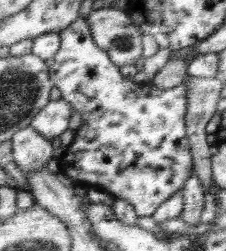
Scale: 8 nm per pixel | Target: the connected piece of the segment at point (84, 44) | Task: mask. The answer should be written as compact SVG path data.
M80 16L68 29L62 31L61 35L63 44L61 50L54 58L53 66L51 66L52 79L55 81L55 86L61 90L62 97L67 99L71 105L74 105L74 111L81 114L83 121L83 125L80 127L80 130L77 131L71 145L66 149L61 159L63 173L70 176L75 181L86 181L86 183L92 183L92 185L102 185L102 189L106 189L106 192L111 194L114 198L127 200L128 203L134 207L137 217L152 215L152 213L160 207L160 203L164 203L168 197L172 197L174 193L181 191L182 187L184 187L184 183L188 182L188 177L192 175L191 143L188 143L189 139L186 139L187 135L184 135L184 119L182 119L188 109L188 89L186 85L180 83L180 85L176 87L159 88L154 86L152 81L136 83L132 81L131 78L124 79L124 77L118 73L118 66L112 63L108 51L96 44L91 24L87 18Z

